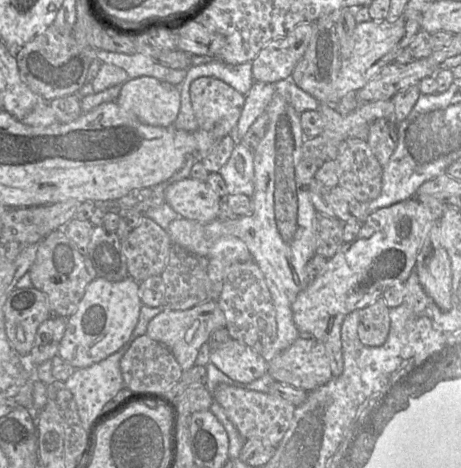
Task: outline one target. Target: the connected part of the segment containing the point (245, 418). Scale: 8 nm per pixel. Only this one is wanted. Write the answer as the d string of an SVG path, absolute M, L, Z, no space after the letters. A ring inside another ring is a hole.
M220 383L214 399L223 408L243 439L258 439L277 447L290 427L295 406L283 398L270 393L251 391Z

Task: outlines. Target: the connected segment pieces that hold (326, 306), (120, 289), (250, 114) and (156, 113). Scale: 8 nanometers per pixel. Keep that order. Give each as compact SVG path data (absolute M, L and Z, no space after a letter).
M414 196L372 212L361 224L357 236L341 245L337 253L326 263L318 276L311 279L291 303L293 321L302 337L320 342L329 358L333 377L343 369L341 327L345 317L376 302L389 287L404 285L415 269L417 255L430 230L438 223L444 208L433 208Z
M95 277L86 287L76 312L68 317L57 356L74 369L86 368L106 359L129 341L142 306L139 283L132 277L118 282Z
M254 82L249 92L245 95L245 103L231 136L235 139L235 145L247 133L250 126L264 112L276 94L276 83Z
M141 76L121 85L116 103L143 124L170 127L178 116L181 101L178 86Z

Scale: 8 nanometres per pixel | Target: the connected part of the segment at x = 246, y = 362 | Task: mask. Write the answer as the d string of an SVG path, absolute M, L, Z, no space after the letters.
M233 339L211 351L210 363L231 379L242 383L251 383L268 373L268 362L260 353Z

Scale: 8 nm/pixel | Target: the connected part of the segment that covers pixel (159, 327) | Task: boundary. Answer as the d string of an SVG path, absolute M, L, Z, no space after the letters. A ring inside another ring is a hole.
M208 300L187 310L163 310L150 320L146 335L168 347L183 371L186 371L195 365L199 349L207 343L211 333L225 326L222 309L215 300Z

